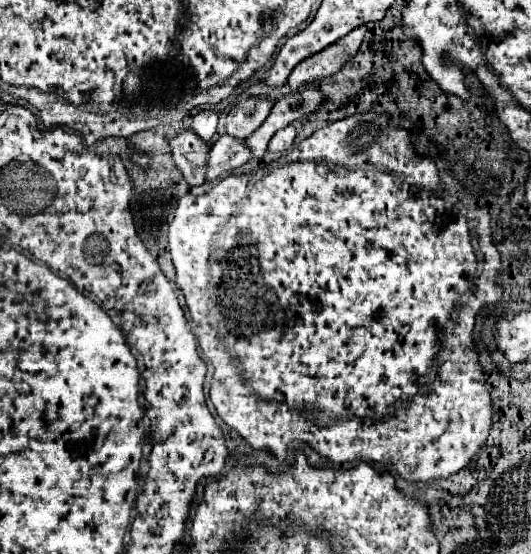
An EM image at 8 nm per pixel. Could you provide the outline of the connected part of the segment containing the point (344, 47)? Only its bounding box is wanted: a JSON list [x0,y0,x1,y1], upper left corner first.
[288,25,366,89]

